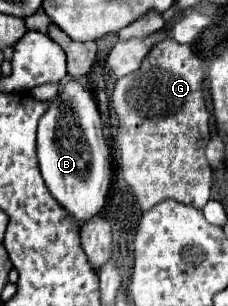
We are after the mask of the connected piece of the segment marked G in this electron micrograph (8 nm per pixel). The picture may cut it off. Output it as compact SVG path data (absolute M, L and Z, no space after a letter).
M173 38L159 42L143 60L141 68L125 78L119 78L113 90L113 108L119 116L117 148L121 156L121 172L125 182L133 188L137 204L143 212L161 200L173 198L193 208L203 208L209 202L211 192L211 168L205 160L205 144L209 138L209 114L201 94L203 68L201 60L185 44Z

